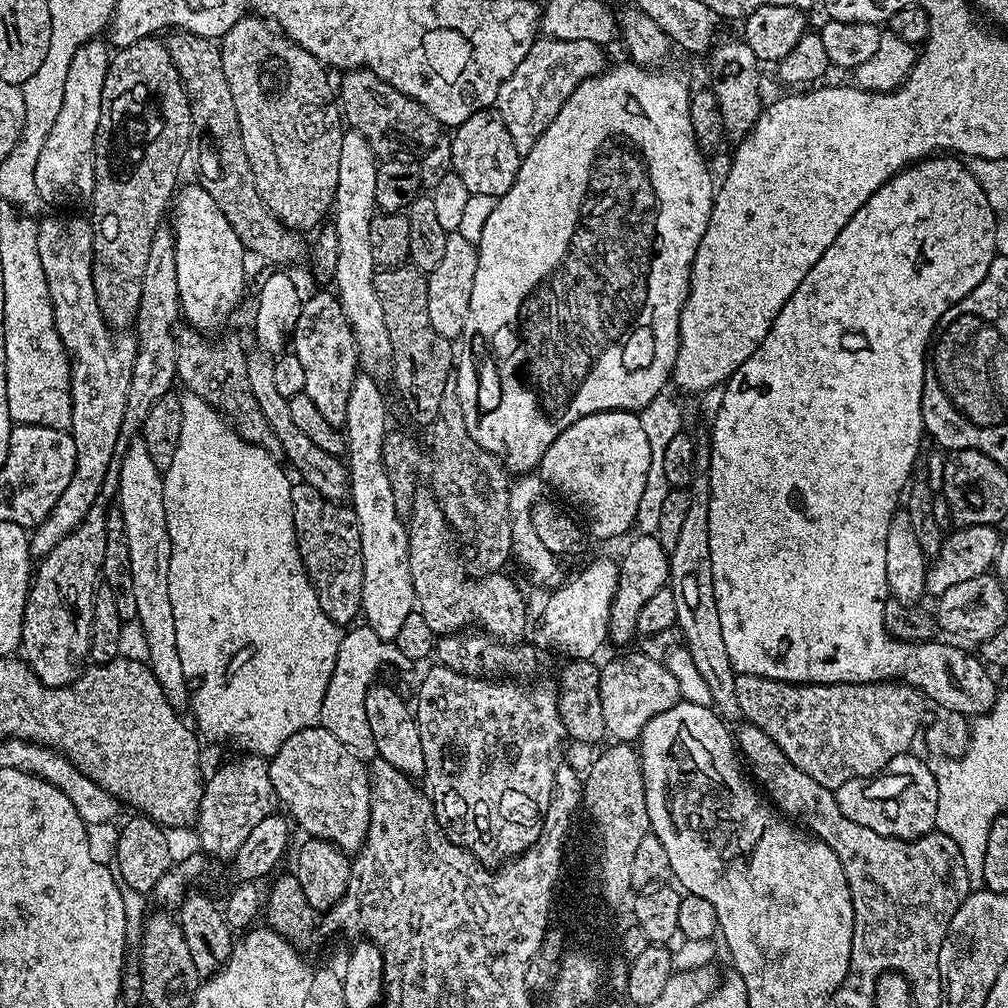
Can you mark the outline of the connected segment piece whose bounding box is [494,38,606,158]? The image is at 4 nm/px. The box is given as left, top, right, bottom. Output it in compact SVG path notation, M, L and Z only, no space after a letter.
M540 38L533 44L530 54L518 62L518 70L514 70L514 74L506 78L502 90L498 90L494 108L504 117L506 130L510 130L521 158L536 145L550 122L554 122L558 110L562 110L577 86L583 80L599 76L605 71L604 52L601 45L588 39Z

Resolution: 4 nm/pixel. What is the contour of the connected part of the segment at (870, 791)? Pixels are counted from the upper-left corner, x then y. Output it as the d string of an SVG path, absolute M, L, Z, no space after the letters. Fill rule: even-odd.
M912 755L895 756L879 776L851 780L835 789L842 814L846 814L850 822L858 822L858 826L874 830L874 834L892 836L895 840L916 840L933 831L938 810L936 774Z

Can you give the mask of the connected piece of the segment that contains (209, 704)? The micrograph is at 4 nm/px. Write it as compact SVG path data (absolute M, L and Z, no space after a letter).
M184 394L180 396L180 405L182 406L182 434L178 438L178 450L174 453L174 462L170 462L167 472L163 473L164 482L164 496L165 496L165 516L166 516L166 530L169 532L170 546L170 560L169 560L169 592L171 609L174 614L174 627L178 640L178 655L182 660L182 666L185 668L187 675L193 681L196 680L200 683L200 693L195 693L194 704L197 704L196 716L200 722L199 731L205 732L208 736L217 736L220 740L228 740L233 736L236 740L253 740L256 744L262 744L269 750L277 750L282 747L286 742L286 738L290 738L294 734L298 734L298 730L306 730L307 728L315 728L320 724L320 715L322 714L322 702L326 696L326 690L331 682L331 676L334 674L335 660L339 654L339 644L342 637L341 628L334 628L328 620L320 613L320 608L317 608L316 597L312 594L312 590L305 583L304 574L306 573L306 561L302 555L301 545L296 543L296 527L294 526L294 518L292 517L292 501L294 493L292 493L292 484L288 481L288 476L283 472L281 461L270 458L267 450L258 444L253 444L251 441L242 437L241 433L235 428L232 429L218 413L215 412L216 408L213 407L209 401L204 398L193 395Z

